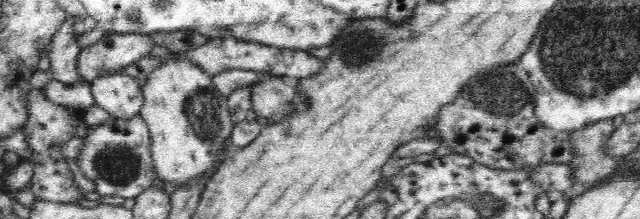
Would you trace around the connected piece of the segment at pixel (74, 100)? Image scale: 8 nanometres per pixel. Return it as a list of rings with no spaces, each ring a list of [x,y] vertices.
[[[51,79],[43,87],[44,96],[56,104],[71,106],[73,109],[85,111],[90,105],[94,105],[94,96],[91,92],[91,82],[66,85]]]

